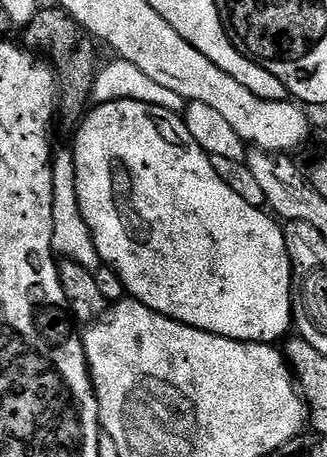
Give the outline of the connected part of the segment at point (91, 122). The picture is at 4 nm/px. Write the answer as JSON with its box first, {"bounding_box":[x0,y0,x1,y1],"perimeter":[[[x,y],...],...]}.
{"bounding_box":[71,101,294,344],"perimeter":[[[111,101],[96,105],[82,119],[76,129],[76,136],[77,142],[72,143],[71,149],[74,156],[79,210],[82,211],[82,216],[90,228],[91,238],[102,265],[118,276],[132,299],[175,322],[183,322],[187,326],[223,338],[241,340],[245,344],[273,344],[284,341],[290,335],[294,327],[293,267],[287,250],[284,227],[265,208],[256,208],[251,206],[251,202],[243,202],[243,198],[239,198],[239,194],[235,194],[235,190],[231,190],[231,186],[227,186],[227,182],[223,182],[223,178],[215,174],[213,157],[201,149],[195,138],[191,138],[191,130],[187,130],[184,119],[178,113],[147,105],[145,102]]]}

